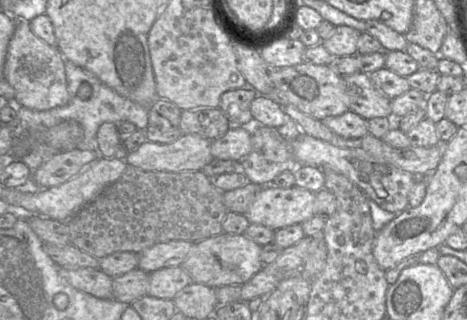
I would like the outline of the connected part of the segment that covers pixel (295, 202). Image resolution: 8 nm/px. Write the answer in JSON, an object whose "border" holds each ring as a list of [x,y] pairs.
{"border":[[[267,185],[260,189],[244,215],[250,224],[259,224],[277,231],[302,224],[313,217],[314,201],[315,193],[307,189]]]}

